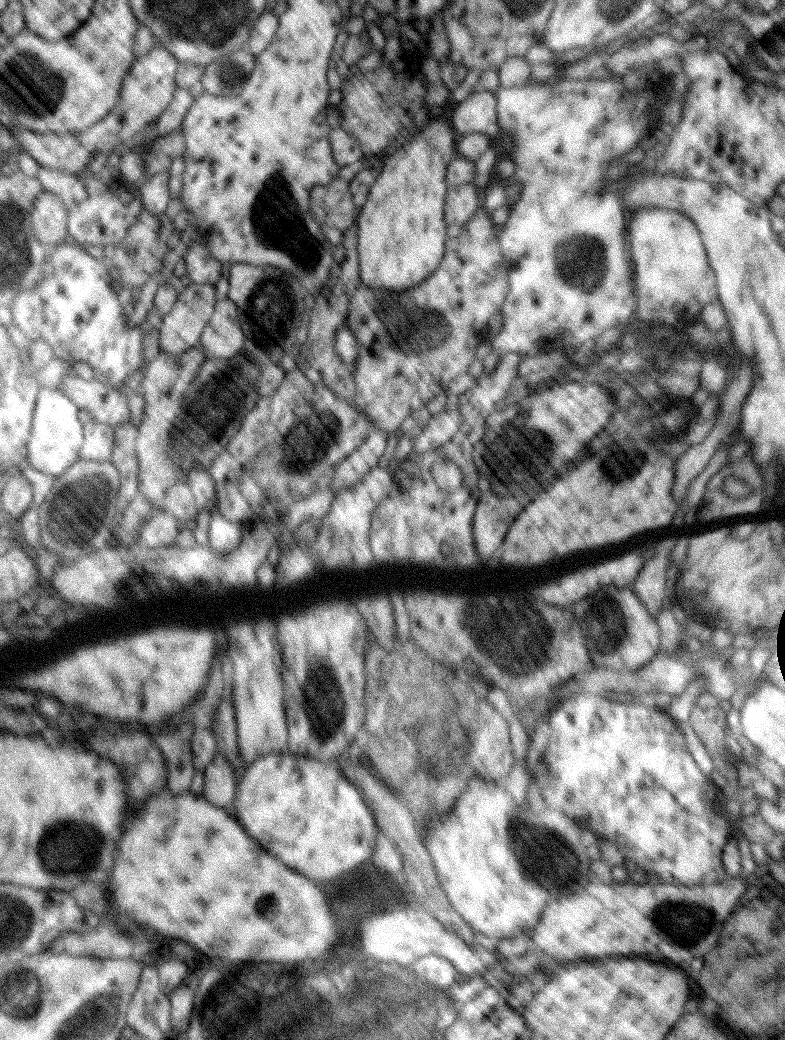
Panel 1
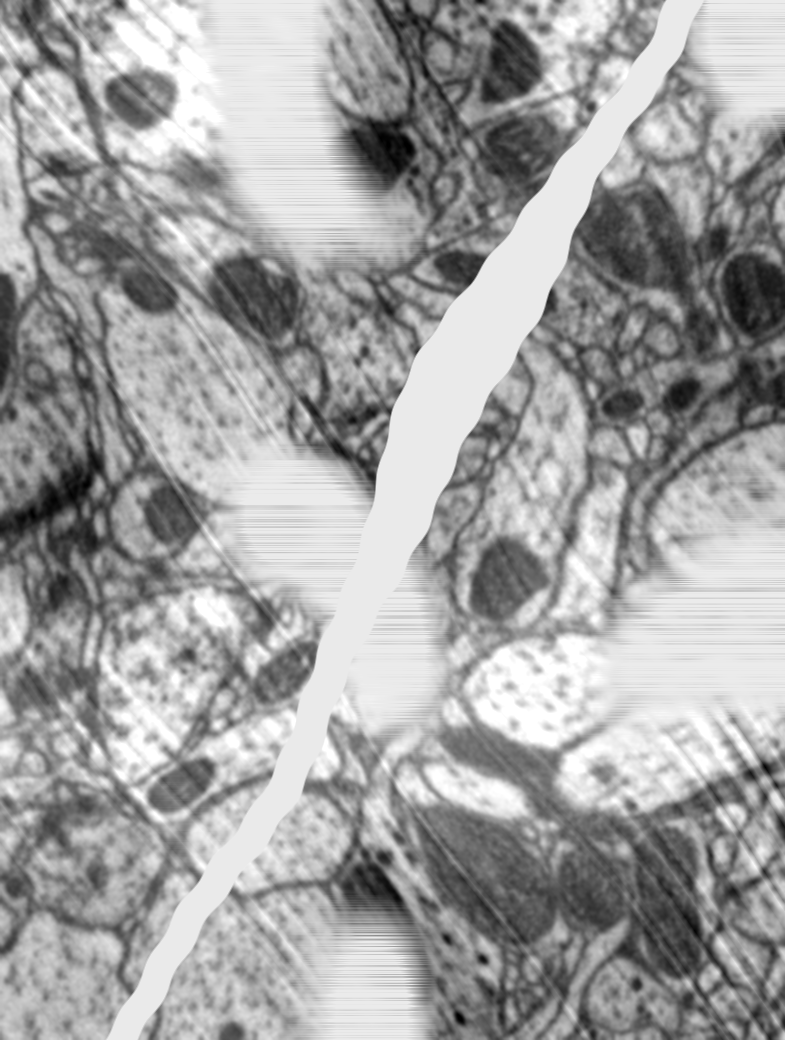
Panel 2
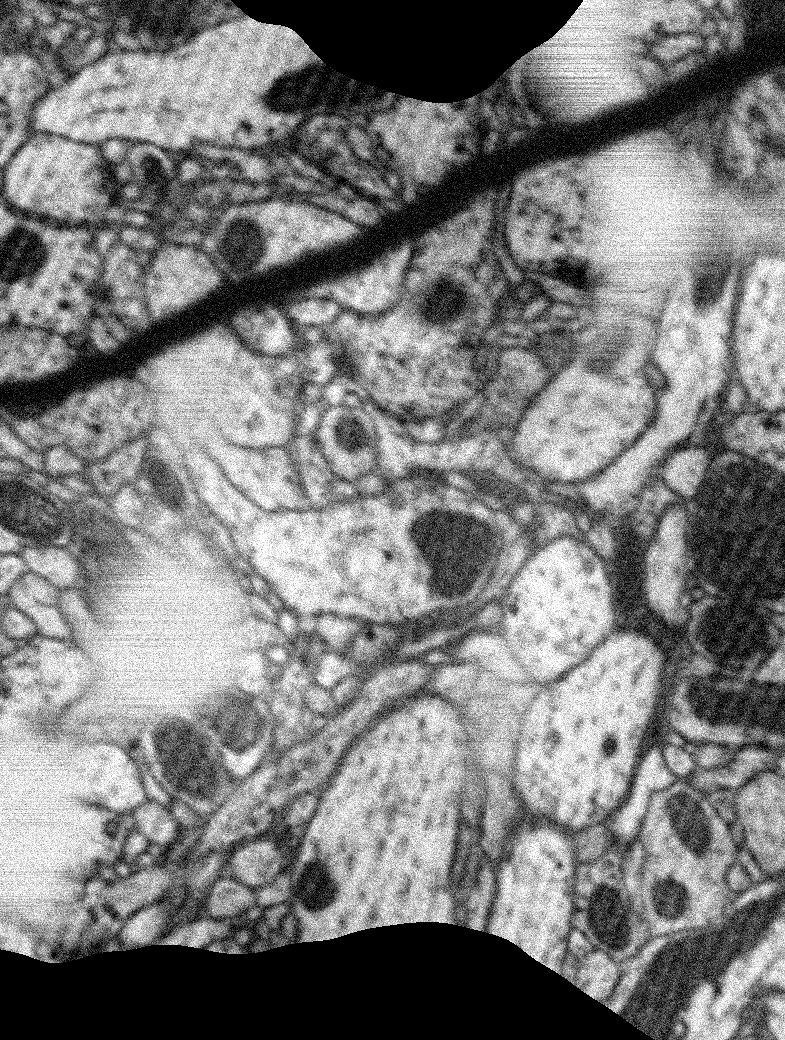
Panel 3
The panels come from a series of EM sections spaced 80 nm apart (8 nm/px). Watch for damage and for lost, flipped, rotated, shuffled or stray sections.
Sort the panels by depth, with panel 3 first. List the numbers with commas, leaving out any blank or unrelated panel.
3, 2, 1

